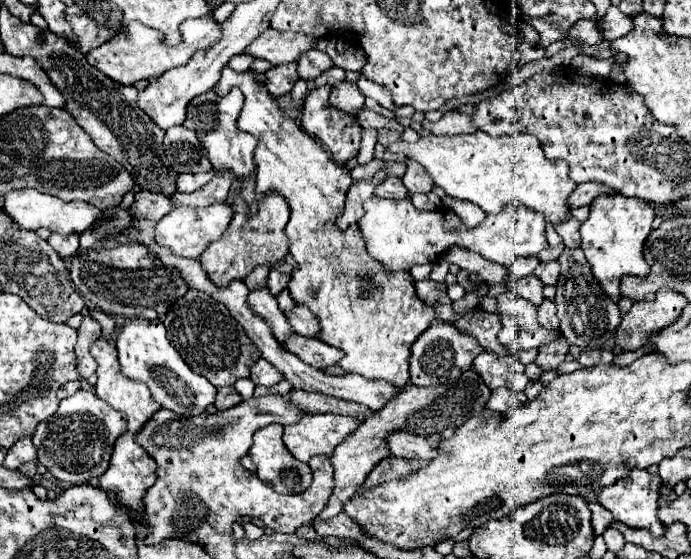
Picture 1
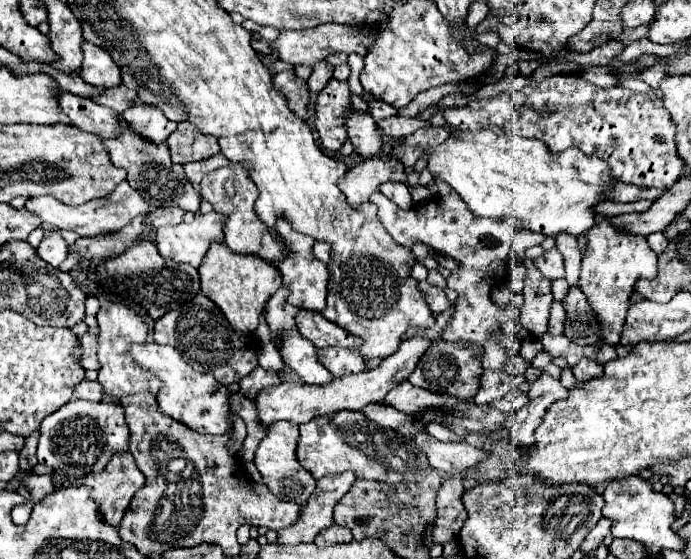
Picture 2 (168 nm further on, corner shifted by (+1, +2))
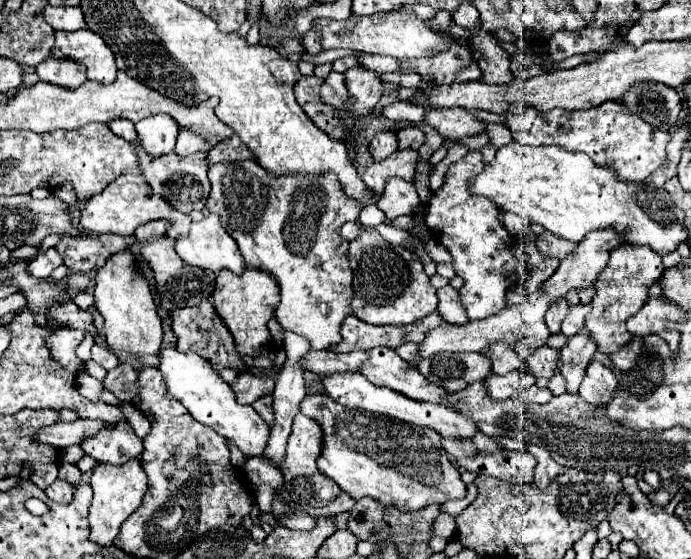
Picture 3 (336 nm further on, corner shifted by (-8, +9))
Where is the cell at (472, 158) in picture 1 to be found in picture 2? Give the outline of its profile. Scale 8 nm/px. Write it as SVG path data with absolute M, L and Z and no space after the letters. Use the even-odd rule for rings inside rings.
M494 126L478 130L458 130L454 136L444 140L442 146L424 150L424 156L428 158L428 170L438 180L448 182L474 214L486 218L514 216L522 228L540 232L544 236L556 236L558 232L578 236L590 230L590 226L594 226L592 206L604 200L602 190L612 184L610 170L600 158L586 156L574 148L550 154L544 142L522 136L508 136L504 130Z

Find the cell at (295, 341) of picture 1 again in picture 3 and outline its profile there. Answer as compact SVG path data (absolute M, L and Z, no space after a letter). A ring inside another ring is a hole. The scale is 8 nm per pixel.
M375 347L369 351L371 357L361 367L361 375L365 375L377 387L389 387L409 399L427 401L435 405L445 405L449 391L429 383L417 367L409 367L395 351L387 347Z

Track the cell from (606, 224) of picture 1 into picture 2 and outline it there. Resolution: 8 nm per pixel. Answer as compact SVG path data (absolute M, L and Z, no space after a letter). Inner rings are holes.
M600 218L596 224L584 232L586 252L582 256L582 272L580 272L580 288L586 294L592 310L596 312L602 324L602 340L606 344L616 346L624 328L624 318L628 312L628 298L634 290L636 280L654 278L656 276L656 252L648 246L648 240L638 234L624 232L610 224L612 218Z

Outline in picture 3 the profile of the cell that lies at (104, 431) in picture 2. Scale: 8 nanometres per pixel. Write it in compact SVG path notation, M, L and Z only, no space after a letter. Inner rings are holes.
M127 421L115 425L115 429L101 431L95 439L83 441L83 451L97 461L123 465L129 459L141 461L143 455L143 441L133 433Z

